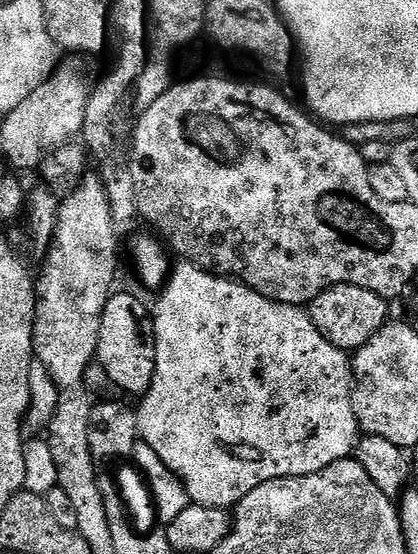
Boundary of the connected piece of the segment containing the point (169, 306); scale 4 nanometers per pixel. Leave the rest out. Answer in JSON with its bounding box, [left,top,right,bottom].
[137,261,361,508]

